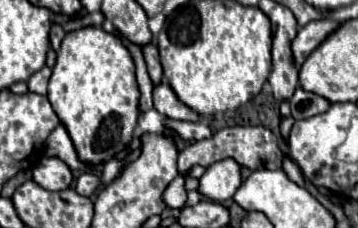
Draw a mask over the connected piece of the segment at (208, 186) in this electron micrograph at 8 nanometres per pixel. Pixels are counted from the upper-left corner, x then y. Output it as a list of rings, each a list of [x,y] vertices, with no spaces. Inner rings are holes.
[[[225,158],[205,170],[199,178],[199,192],[215,202],[223,202],[239,190],[241,182],[241,164],[233,158]]]

